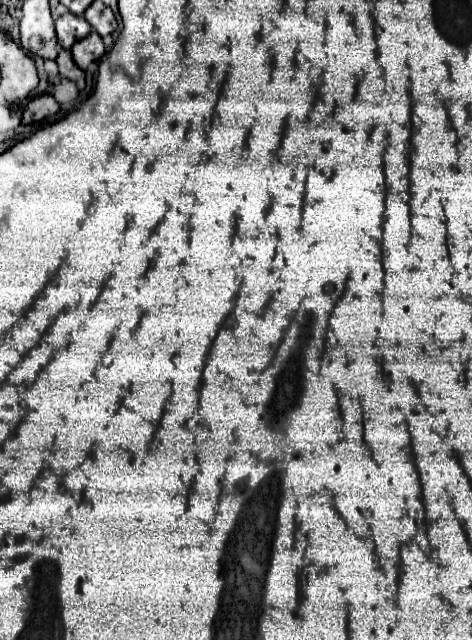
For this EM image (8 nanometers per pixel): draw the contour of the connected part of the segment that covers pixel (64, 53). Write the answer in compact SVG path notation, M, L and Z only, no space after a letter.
M60 50L56 62L58 62L60 76L72 80L72 82L78 86L78 90L84 90L84 86L86 86L86 84L84 84L84 72L82 72L82 70L76 66L76 62L72 60L70 50Z

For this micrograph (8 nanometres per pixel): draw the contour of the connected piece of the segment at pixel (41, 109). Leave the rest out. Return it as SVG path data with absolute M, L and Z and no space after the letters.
M42 94L42 96L36 96L32 98L28 104L26 104L26 110L24 110L24 116L22 116L22 124L32 124L32 122L40 122L52 114L58 112L58 102L50 96L50 94Z

